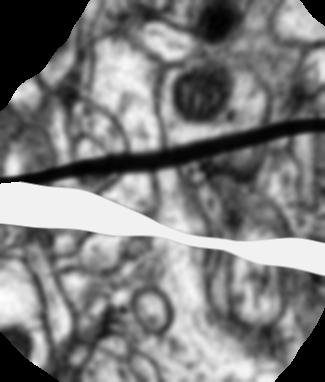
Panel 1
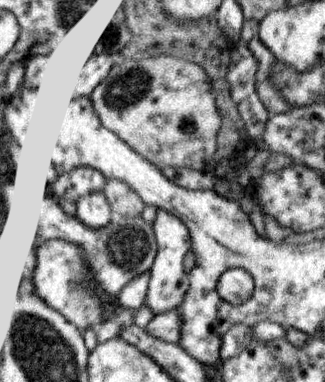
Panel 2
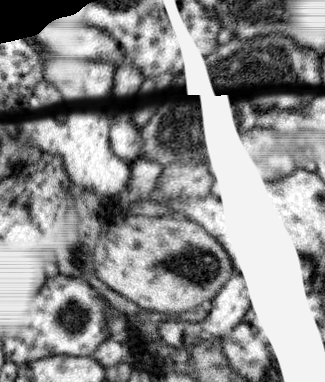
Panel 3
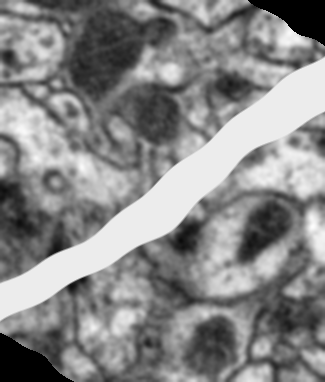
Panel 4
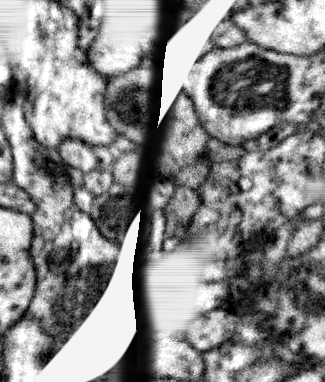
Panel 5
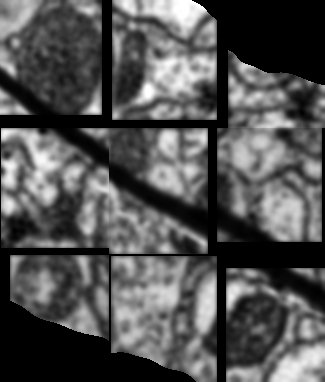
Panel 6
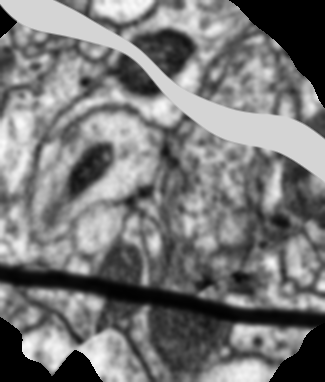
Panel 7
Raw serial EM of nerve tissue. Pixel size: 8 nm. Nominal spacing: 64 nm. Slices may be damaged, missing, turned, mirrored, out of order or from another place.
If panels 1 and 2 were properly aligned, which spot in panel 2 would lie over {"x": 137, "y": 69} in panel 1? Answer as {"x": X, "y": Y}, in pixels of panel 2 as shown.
{"x": 73, "y": 119}

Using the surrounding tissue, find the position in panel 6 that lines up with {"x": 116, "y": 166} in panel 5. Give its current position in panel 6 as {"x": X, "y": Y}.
{"x": 170, "y": 160}

